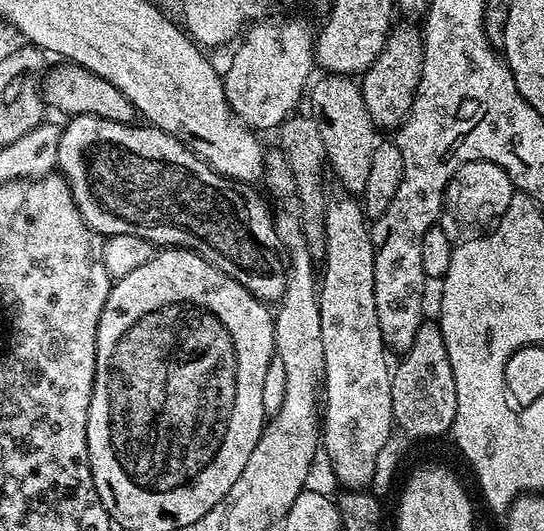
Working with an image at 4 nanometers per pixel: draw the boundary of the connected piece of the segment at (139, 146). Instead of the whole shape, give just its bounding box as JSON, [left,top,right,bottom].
[55,115,288,305]

